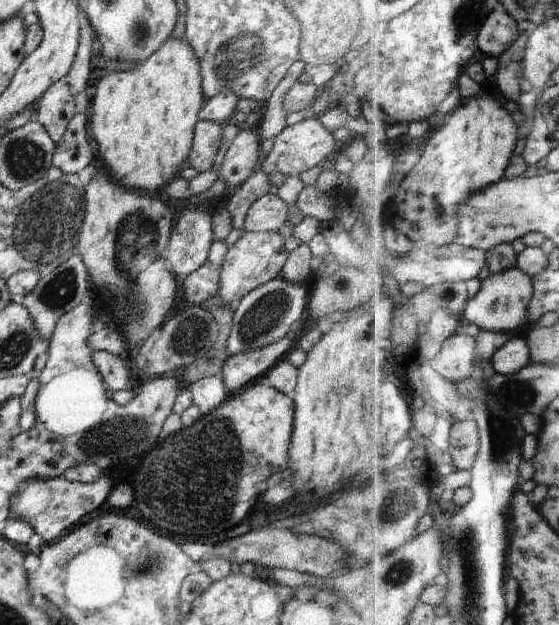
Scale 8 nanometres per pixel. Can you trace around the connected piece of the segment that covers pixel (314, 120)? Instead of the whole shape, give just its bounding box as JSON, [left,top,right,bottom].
[259,116,339,177]

